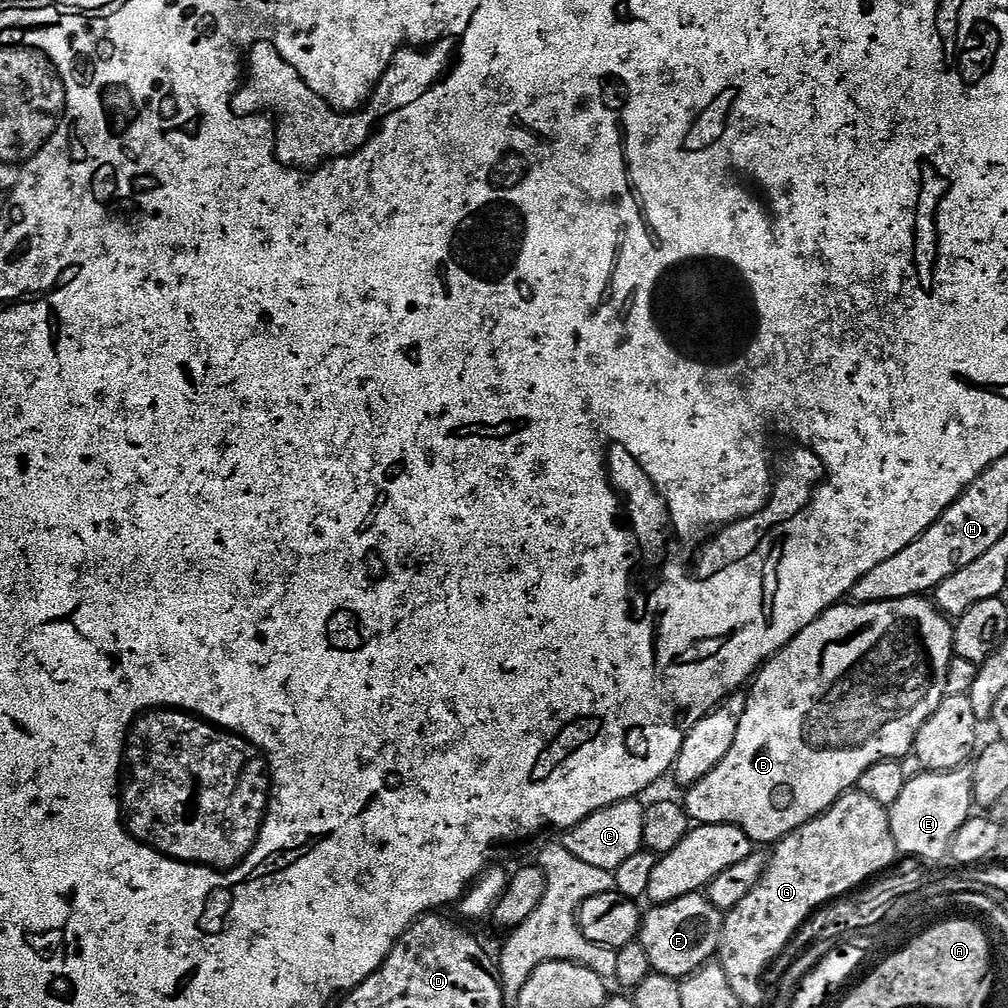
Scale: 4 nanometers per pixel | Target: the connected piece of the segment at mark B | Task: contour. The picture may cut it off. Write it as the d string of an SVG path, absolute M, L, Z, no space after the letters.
M923 595L907 596L906 598L898 598L897 600L883 600L882 602L874 602L873 604L858 604L855 602L841 602L835 604L833 608L828 608L818 617L810 626L806 626L806 630L799 632L789 644L787 644L781 652L776 653L771 660L767 661L757 671L754 679L751 681L750 687L747 689L746 695L746 714L742 714L742 722L738 722L738 734L734 734L734 746L730 746L730 754L726 754L726 758L722 758L722 762L718 762L718 766L714 770L710 770L710 774L706 774L706 778L702 778L698 783L691 785L687 789L688 792L682 797L684 808L688 812L689 821L701 824L733 824L742 829L748 837L751 838L753 845L764 846L760 844L768 844L767 846L775 846L781 840L785 840L794 830L798 830L806 822L810 822L814 817L822 815L828 811L830 806L834 806L834 802L838 802L840 796L853 791L859 785L862 774L866 774L866 770L870 770L870 766L874 766L883 760L900 760L912 752L912 747L916 741L918 730L922 726L922 722L926 722L926 718L930 718L930 714L934 714L934 710L938 710L938 706L946 695L947 690L947 674L948 667L954 657L954 624L949 617L945 616L931 599L925 598Z

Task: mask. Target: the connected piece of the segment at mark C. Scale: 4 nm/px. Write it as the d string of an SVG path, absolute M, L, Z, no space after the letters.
M623 800L613 806L596 811L574 828L567 829L560 838L560 843L566 846L570 854L593 867L601 867L610 873L615 873L618 866L632 858L634 854L643 851L645 836L645 810L643 801Z

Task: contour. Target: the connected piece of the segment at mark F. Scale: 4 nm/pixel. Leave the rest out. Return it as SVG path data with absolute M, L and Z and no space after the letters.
M691 892L669 904L657 904L643 913L639 944L650 957L653 973L683 981L719 953L725 913L715 908L700 892Z

